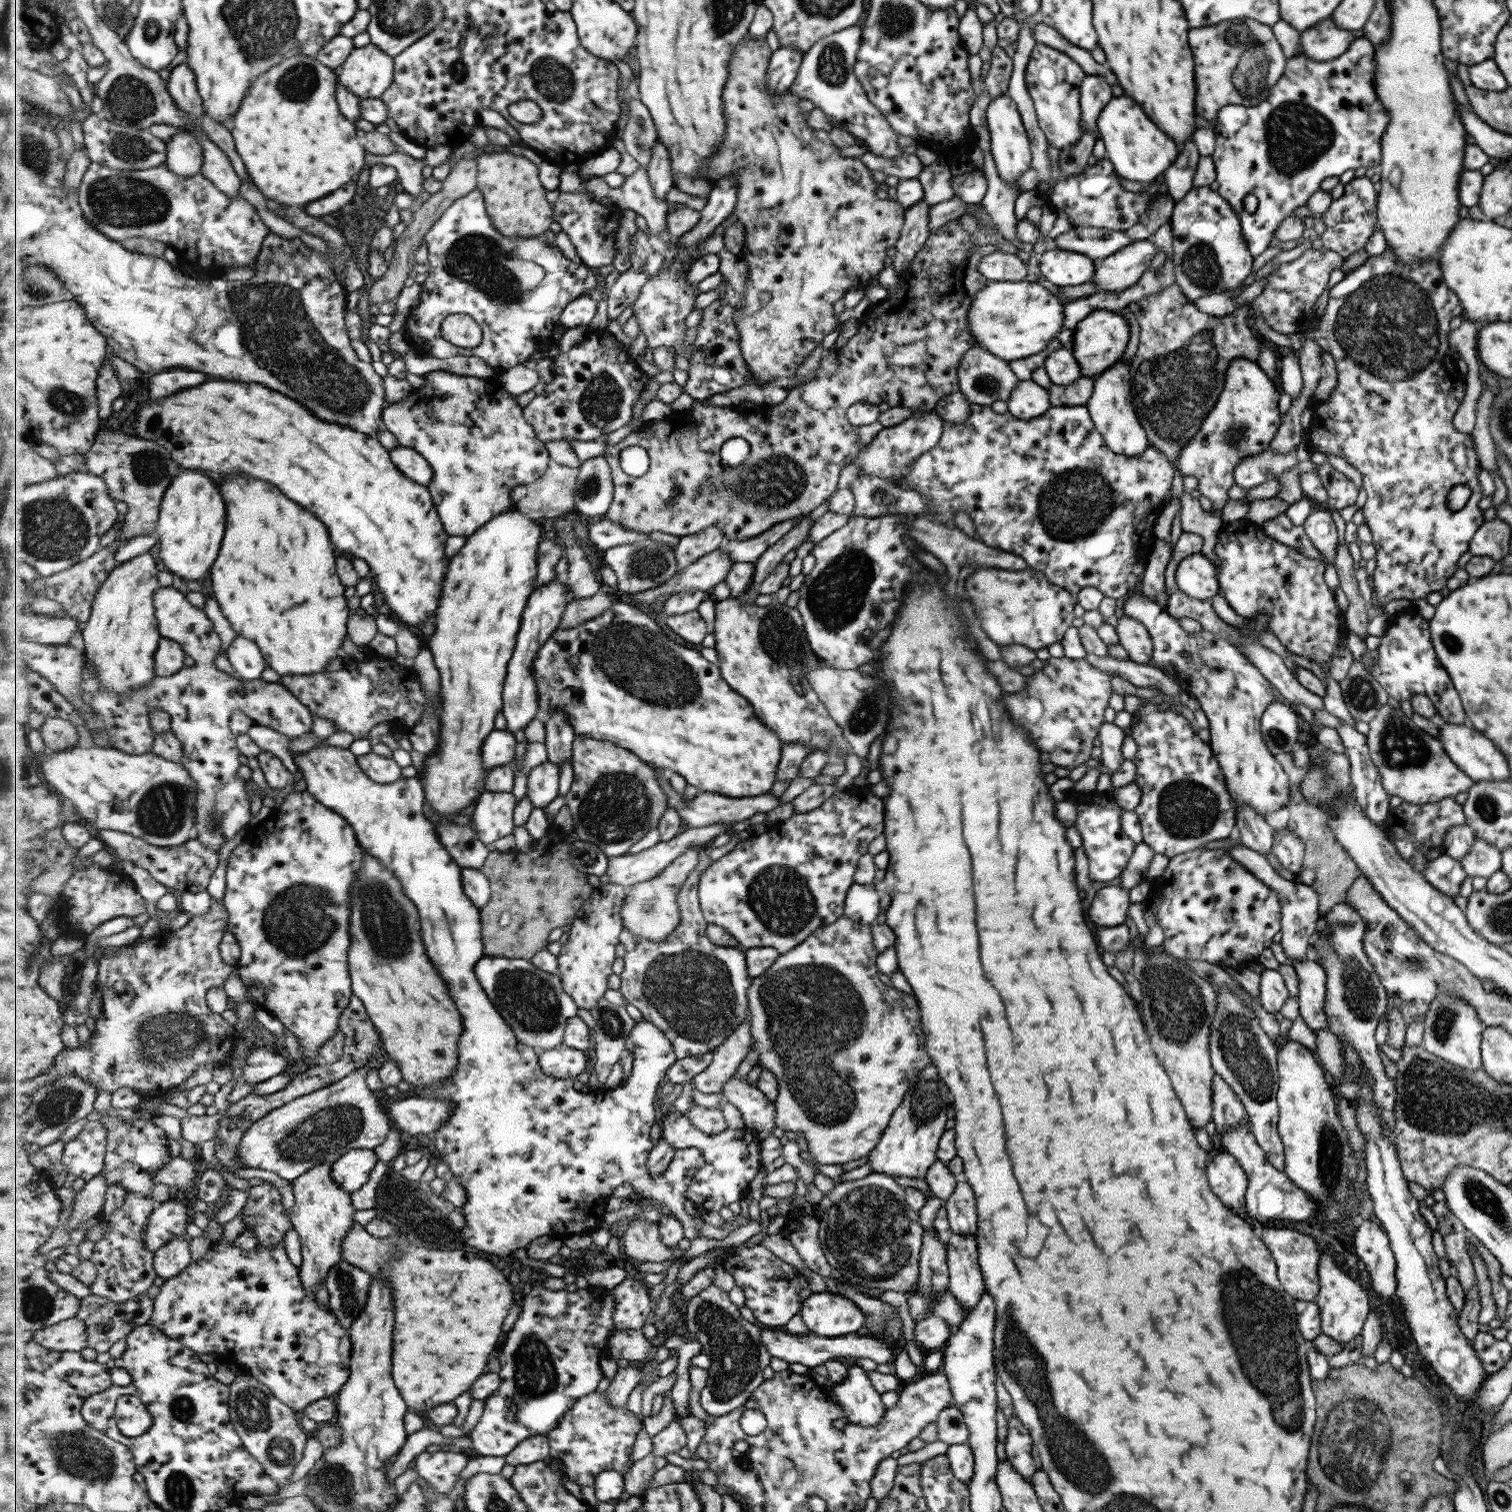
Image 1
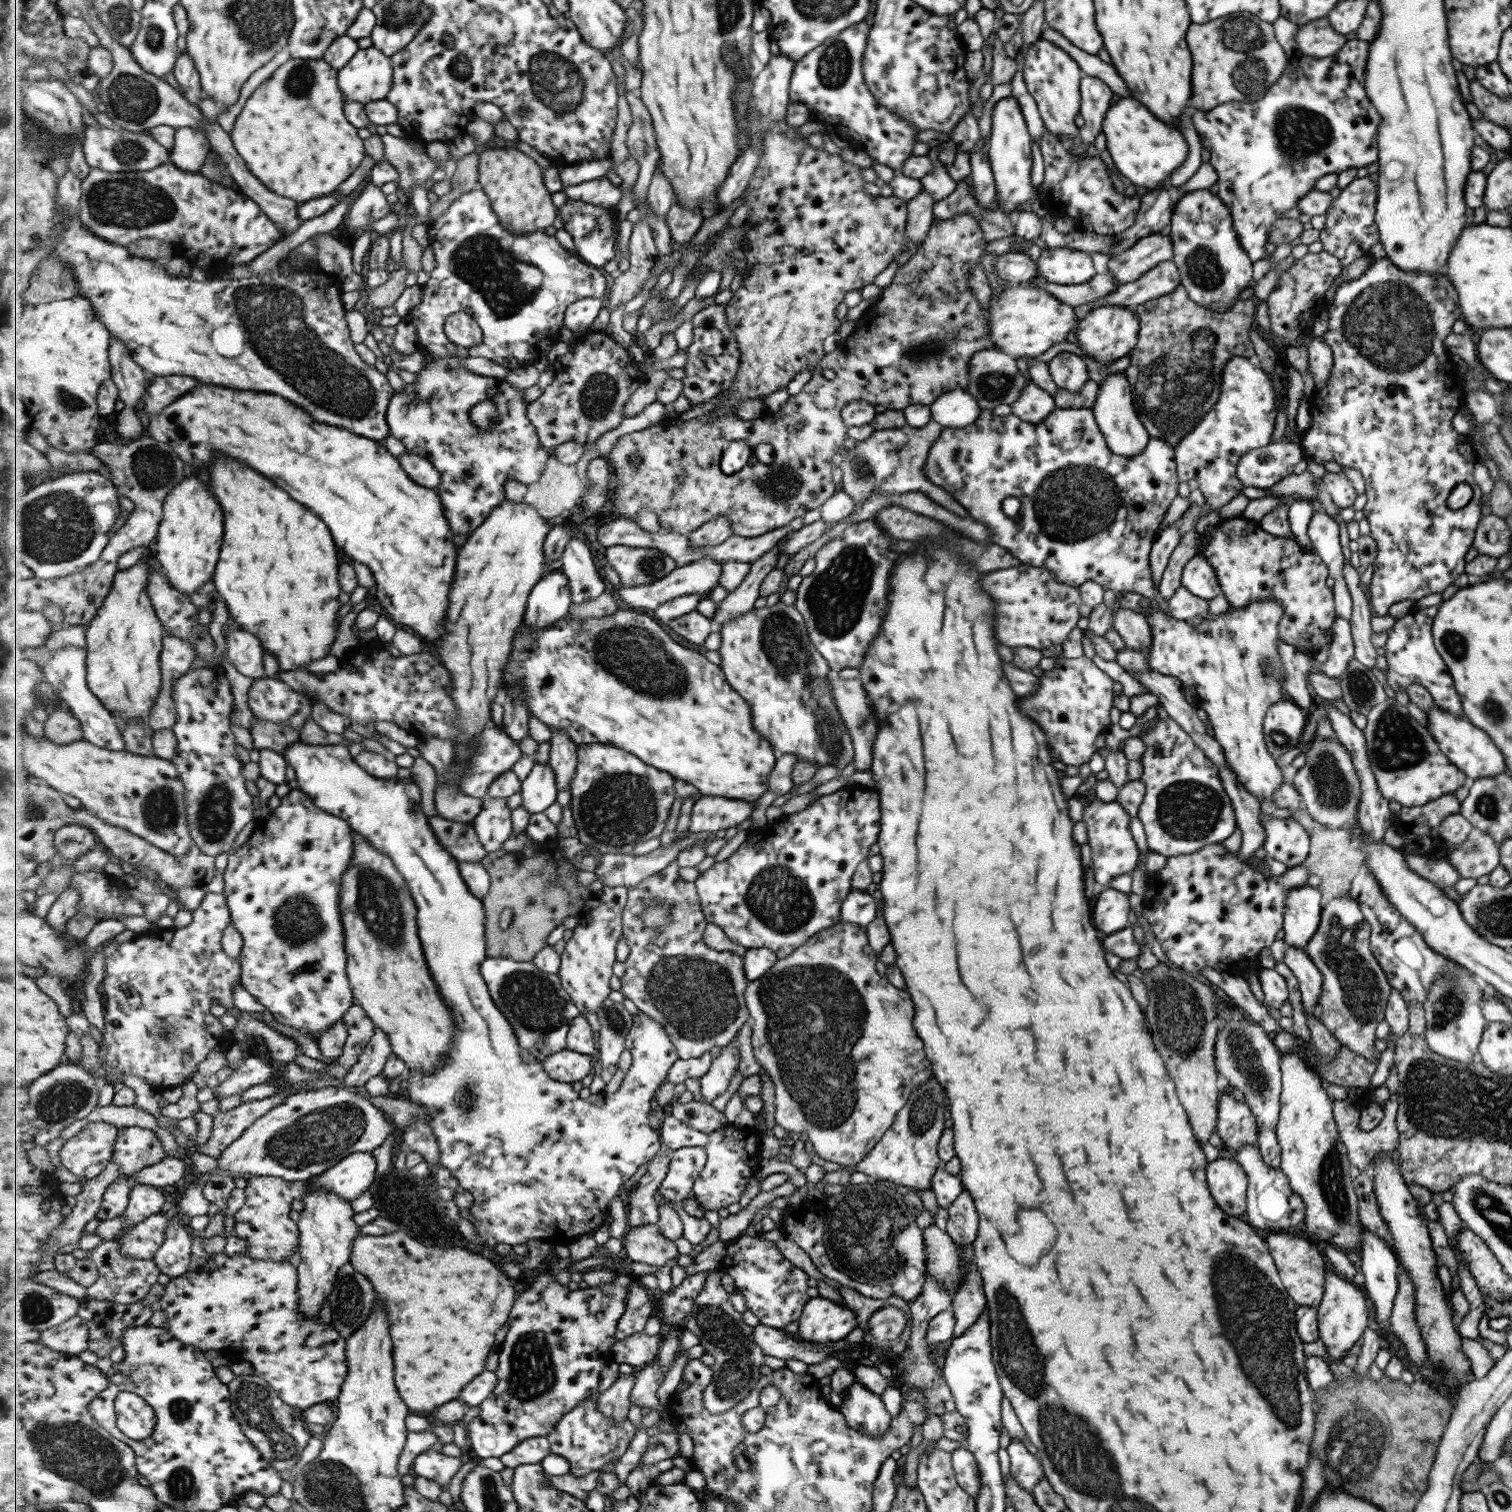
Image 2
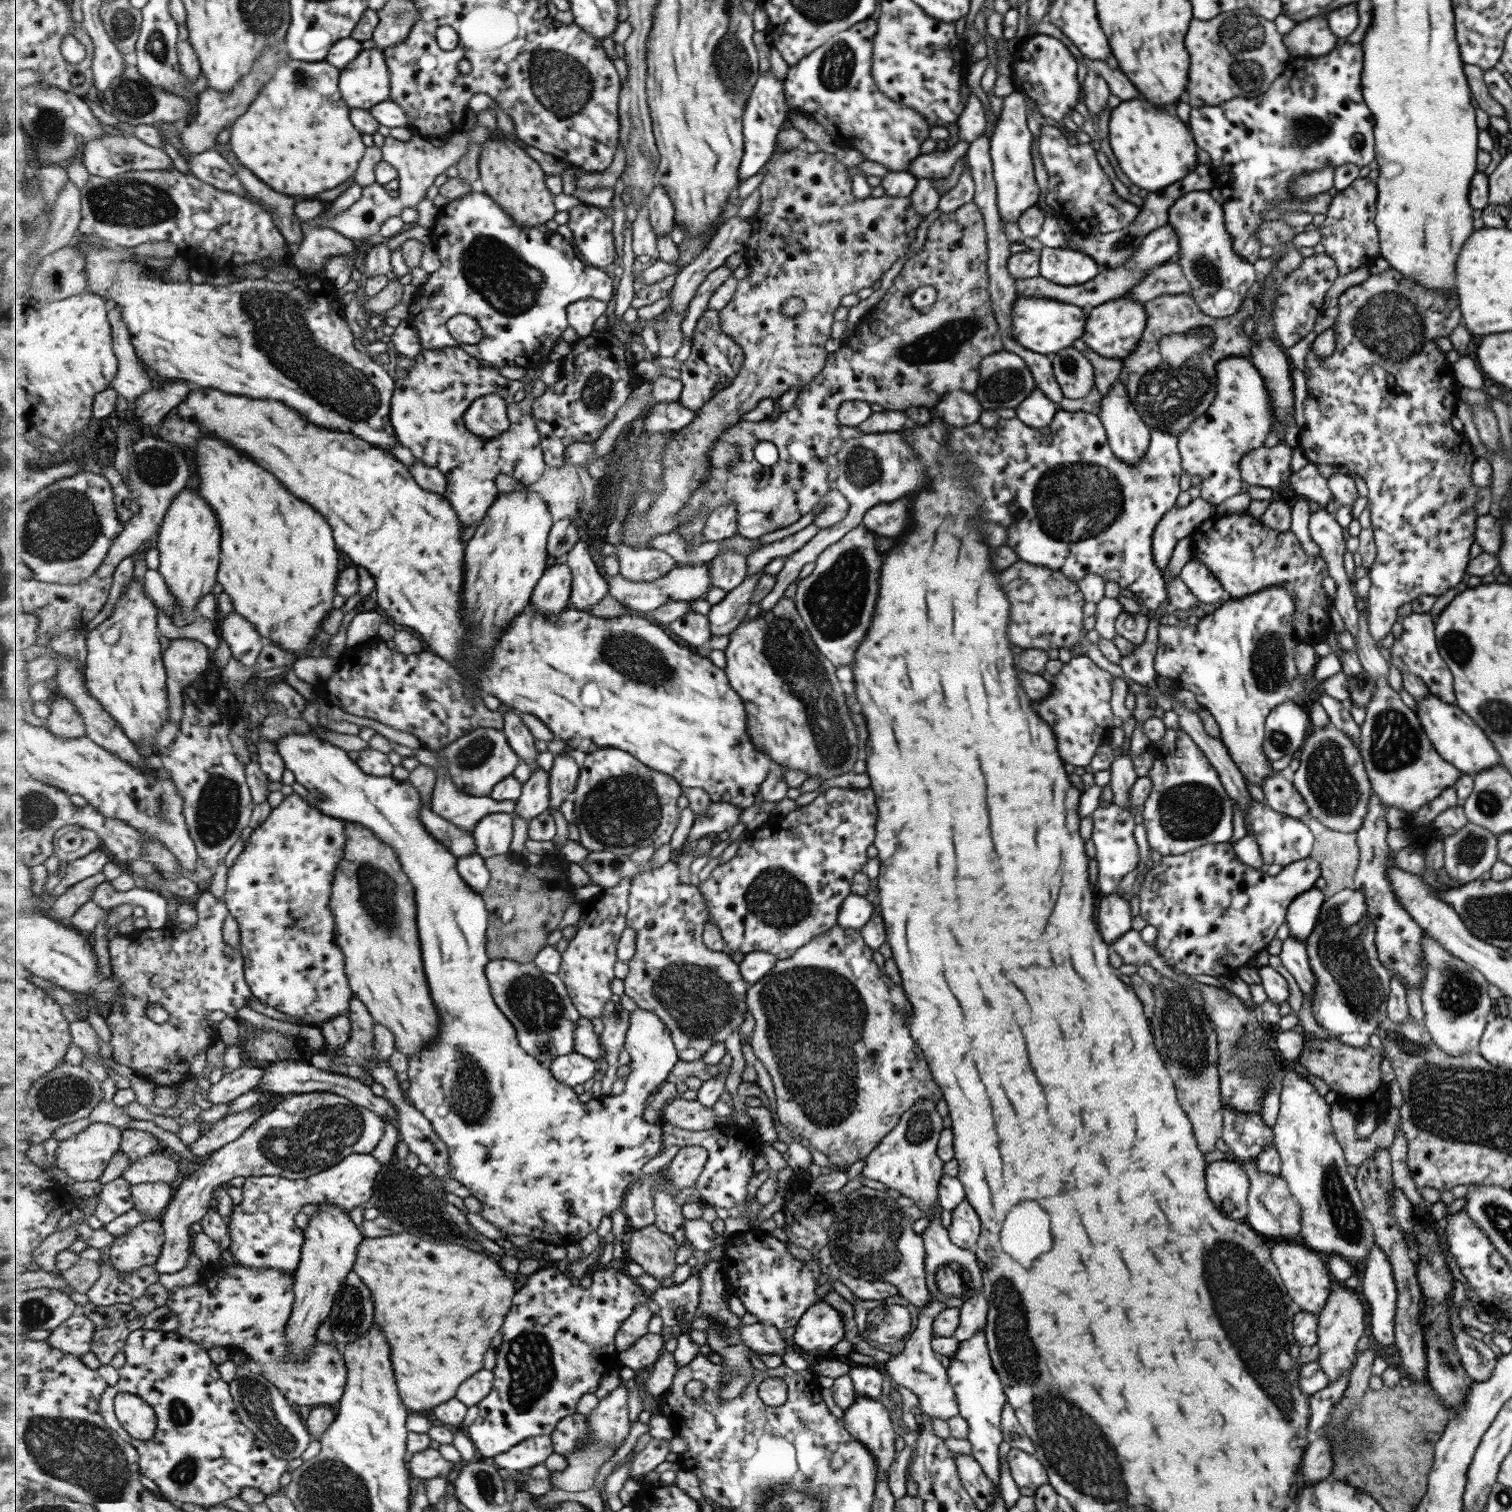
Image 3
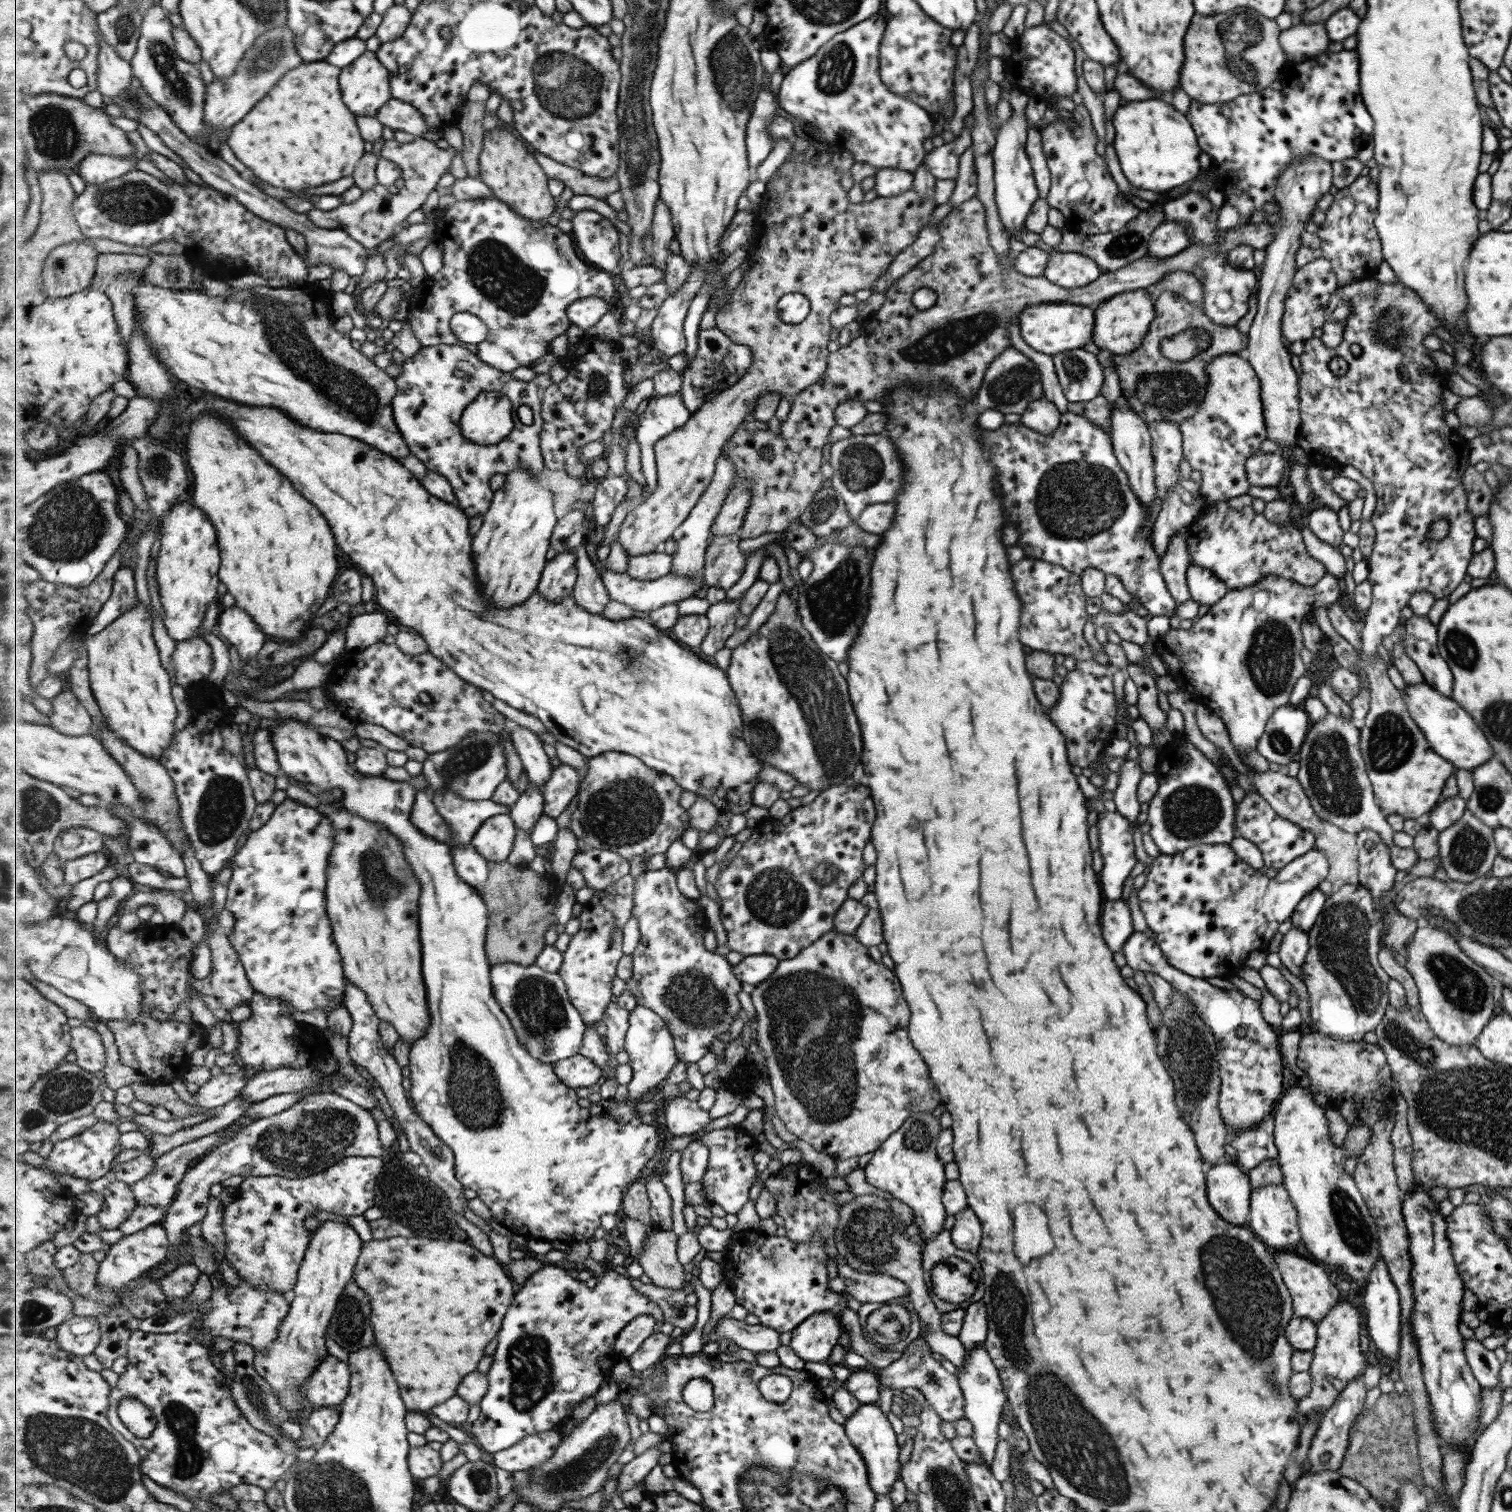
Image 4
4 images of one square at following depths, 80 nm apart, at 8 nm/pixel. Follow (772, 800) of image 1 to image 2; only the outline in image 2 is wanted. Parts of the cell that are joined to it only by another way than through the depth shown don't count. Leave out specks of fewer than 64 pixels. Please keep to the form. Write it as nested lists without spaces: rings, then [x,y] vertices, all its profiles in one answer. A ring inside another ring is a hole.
[[[703,795],[694,803],[690,815],[689,832],[703,834],[703,832],[715,833],[719,830],[727,830],[731,826],[737,826],[751,818],[755,812],[757,802],[746,800],[733,800],[724,796]]]

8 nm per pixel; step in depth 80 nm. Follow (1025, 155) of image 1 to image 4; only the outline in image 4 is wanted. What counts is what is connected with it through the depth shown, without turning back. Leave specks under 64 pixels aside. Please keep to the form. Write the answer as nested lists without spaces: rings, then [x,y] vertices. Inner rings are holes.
[[[1011,88],[1009,91],[1008,103],[1011,107],[1009,120],[1000,123],[994,139],[991,156],[994,182],[994,201],[999,215],[999,220],[1003,224],[1005,232],[1009,236],[1016,237],[1025,230],[1025,217],[1028,215],[1030,206],[1038,199],[1037,187],[1034,183],[1034,174],[1030,167],[1027,154],[1025,154],[1025,143],[1027,138],[1028,125],[1023,113],[1027,104],[1028,96],[1019,89]]]

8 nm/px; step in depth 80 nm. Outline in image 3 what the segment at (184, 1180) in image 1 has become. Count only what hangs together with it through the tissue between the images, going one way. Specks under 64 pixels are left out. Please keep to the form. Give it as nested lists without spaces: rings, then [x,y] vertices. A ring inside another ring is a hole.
[[[168,1152],[150,1154],[131,1163],[124,1172],[129,1184],[171,1183],[179,1178],[179,1162],[170,1157]]]

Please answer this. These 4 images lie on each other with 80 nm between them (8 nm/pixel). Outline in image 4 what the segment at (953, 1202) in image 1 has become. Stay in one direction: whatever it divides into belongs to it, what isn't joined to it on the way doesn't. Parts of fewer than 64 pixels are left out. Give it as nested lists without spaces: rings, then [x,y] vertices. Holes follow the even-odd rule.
[[[967,1207],[957,1212],[955,1222],[950,1229],[952,1244],[965,1252],[979,1252],[981,1240],[981,1226],[974,1213]]]

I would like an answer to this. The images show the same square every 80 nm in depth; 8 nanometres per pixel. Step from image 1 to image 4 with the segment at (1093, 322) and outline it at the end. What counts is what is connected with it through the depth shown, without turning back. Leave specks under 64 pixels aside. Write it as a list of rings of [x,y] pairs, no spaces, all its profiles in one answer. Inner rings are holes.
[[[1143,289],[1126,291],[1101,302],[1093,311],[1094,325],[1090,342],[1104,352],[1111,355],[1125,355],[1141,344],[1149,323],[1155,316],[1153,299]]]

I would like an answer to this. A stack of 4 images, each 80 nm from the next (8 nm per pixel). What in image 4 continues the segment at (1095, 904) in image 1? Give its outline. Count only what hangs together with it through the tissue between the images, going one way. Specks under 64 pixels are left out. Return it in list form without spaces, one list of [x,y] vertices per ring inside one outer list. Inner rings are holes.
[[[1121,899],[1103,901],[1100,910],[1100,931],[1111,952],[1120,950],[1124,940],[1134,931],[1126,902]]]

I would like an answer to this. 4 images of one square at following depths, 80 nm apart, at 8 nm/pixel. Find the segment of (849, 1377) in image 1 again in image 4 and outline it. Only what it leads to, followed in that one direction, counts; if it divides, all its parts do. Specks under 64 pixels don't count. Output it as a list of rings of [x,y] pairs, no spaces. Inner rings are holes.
[[[860,1404],[851,1416],[844,1420],[843,1428],[849,1442],[859,1451],[859,1456],[867,1469],[868,1483],[871,1490],[877,1495],[887,1495],[891,1485],[899,1473],[901,1465],[898,1462],[900,1446],[895,1441],[895,1433],[891,1424],[881,1412],[878,1404]]]

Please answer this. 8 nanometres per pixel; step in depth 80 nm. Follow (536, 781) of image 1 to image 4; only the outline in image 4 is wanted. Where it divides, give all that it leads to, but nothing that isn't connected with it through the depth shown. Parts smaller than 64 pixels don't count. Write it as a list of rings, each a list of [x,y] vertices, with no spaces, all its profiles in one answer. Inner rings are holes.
[[[529,784],[519,800],[512,806],[509,814],[513,817],[515,824],[531,834],[532,828],[545,812],[544,789],[535,788],[535,784]]]

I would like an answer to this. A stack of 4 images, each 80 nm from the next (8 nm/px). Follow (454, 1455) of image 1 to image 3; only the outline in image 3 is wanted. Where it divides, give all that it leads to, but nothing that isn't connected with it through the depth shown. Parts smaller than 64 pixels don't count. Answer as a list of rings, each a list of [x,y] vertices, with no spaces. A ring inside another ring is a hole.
[[[429,1447],[421,1452],[416,1452],[408,1468],[414,1476],[429,1479],[439,1476],[452,1478],[459,1466],[449,1462],[447,1458],[443,1458],[438,1449]]]

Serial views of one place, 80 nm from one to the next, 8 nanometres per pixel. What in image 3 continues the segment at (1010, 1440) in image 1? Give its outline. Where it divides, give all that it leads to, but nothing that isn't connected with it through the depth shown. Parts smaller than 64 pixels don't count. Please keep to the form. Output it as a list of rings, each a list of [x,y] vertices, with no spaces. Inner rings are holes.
[[[1010,1448],[1006,1456],[1011,1478],[1023,1496],[1032,1496],[1038,1486],[1048,1480],[1043,1466],[1034,1458],[1018,1448]]]

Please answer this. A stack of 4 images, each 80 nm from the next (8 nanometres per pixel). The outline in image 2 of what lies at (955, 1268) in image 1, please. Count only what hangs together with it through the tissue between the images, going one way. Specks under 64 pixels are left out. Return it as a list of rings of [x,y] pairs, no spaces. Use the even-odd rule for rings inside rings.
[[[956,1244],[957,1249],[959,1249],[959,1261],[961,1261],[962,1266],[964,1266],[964,1273],[958,1282],[957,1288],[954,1288],[953,1292],[950,1294],[951,1302],[949,1308],[952,1309],[953,1315],[955,1316],[955,1326],[953,1326],[953,1337],[959,1336],[964,1333],[973,1322],[979,1320],[979,1316],[983,1314],[983,1309],[986,1306],[986,1298],[984,1297],[984,1292],[982,1289],[982,1280],[979,1276],[979,1271],[974,1264],[973,1250],[971,1246],[961,1246],[961,1244]]]

